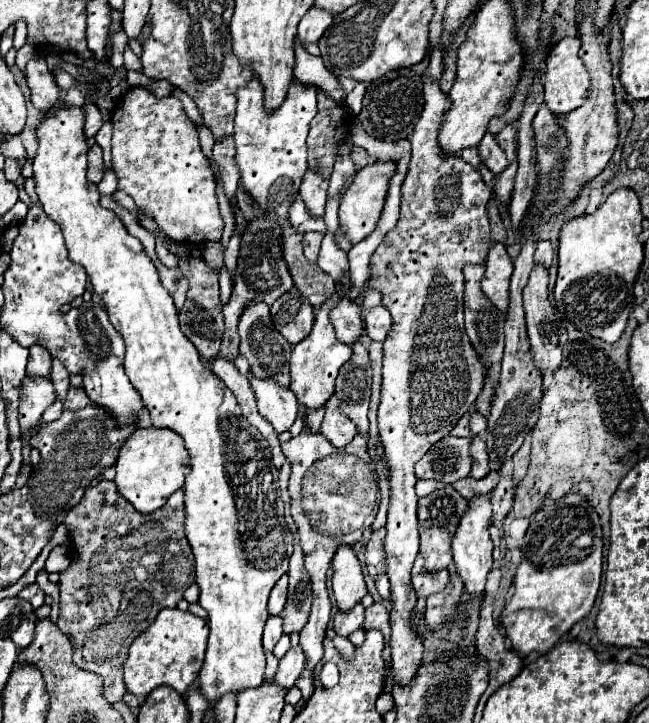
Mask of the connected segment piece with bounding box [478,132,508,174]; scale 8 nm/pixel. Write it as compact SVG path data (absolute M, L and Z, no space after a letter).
M486 132L482 142L478 144L478 152L480 152L480 158L482 162L494 172L494 174L500 174L504 168L506 168L506 156L504 156L504 150L498 146L498 142L494 140L494 134L492 132Z

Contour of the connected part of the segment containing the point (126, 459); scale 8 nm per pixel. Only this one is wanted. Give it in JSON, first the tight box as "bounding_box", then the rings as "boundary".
{"bounding_box":[116,428,190,514],"boundary":[[[136,428],[132,436],[122,444],[118,460],[116,460],[116,486],[118,492],[132,502],[132,506],[142,512],[150,514],[166,504],[166,500],[184,486],[184,478],[190,472],[190,466],[184,464],[188,452],[180,436],[168,428]]]}

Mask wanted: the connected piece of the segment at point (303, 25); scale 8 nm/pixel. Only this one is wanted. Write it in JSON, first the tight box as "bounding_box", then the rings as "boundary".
{"bounding_box":[298,8,332,44],"boundary":[[[310,8],[308,14],[300,20],[300,26],[298,26],[298,40],[300,44],[316,44],[322,34],[326,32],[326,28],[330,26],[332,22],[332,14],[330,12],[320,12],[318,8]]]}

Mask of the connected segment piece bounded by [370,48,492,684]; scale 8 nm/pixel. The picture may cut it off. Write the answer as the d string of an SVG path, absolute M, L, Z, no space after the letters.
M444 48L432 50L430 66L426 68L424 82L424 110L420 122L410 136L412 142L412 158L408 164L408 174L402 186L402 204L398 224L384 236L382 244L376 248L370 262L370 284L372 288L382 292L382 306L386 306L394 318L392 332L388 332L384 340L384 370L382 370L382 398L378 406L378 428L380 440L384 446L384 454L390 466L390 506L388 506L388 522L386 522L386 564L388 578L392 586L392 666L394 680L408 684L420 666L422 644L412 630L412 612L416 606L416 594L410 584L410 570L414 558L418 554L418 522L416 522L416 504L418 496L414 492L416 476L414 464L430 450L434 442L448 436L454 424L472 408L476 396L484 384L484 366L480 364L468 334L464 330L464 266L466 264L484 264L486 252L492 246L490 240L490 222L486 214L486 204L492 196L492 190L484 184L482 176L456 156L456 160L440 160L440 148L436 148L436 120L440 120L440 112L448 108L448 100L444 100L444 92L440 90L442 76L442 54Z

